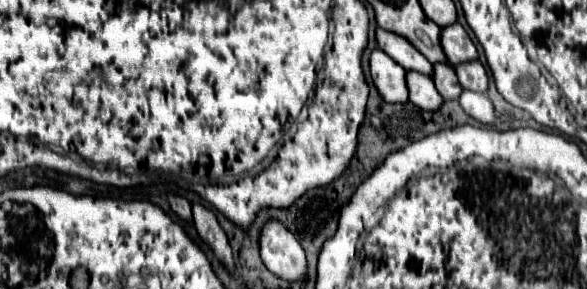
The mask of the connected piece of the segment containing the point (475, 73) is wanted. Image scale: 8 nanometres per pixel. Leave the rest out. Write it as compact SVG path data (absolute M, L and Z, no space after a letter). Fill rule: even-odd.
M470 60L470 62L460 62L454 66L458 80L462 84L464 90L472 90L472 92L486 92L488 88L488 76L484 66L478 60Z

